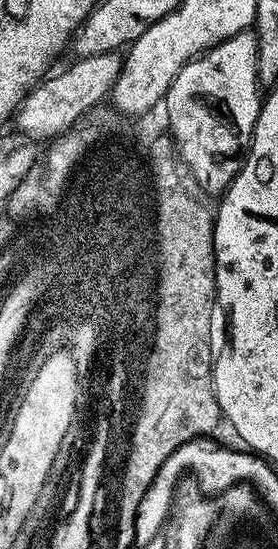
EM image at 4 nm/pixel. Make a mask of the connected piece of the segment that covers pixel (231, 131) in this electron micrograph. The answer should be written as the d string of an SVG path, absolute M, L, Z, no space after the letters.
M244 32L229 40L219 42L212 50L207 50L194 58L181 72L177 80L167 89L166 100L169 106L170 137L178 153L180 163L208 190L216 196L222 195L239 175L251 148L251 137L257 124L261 105L261 87L257 76L257 40L254 33Z

